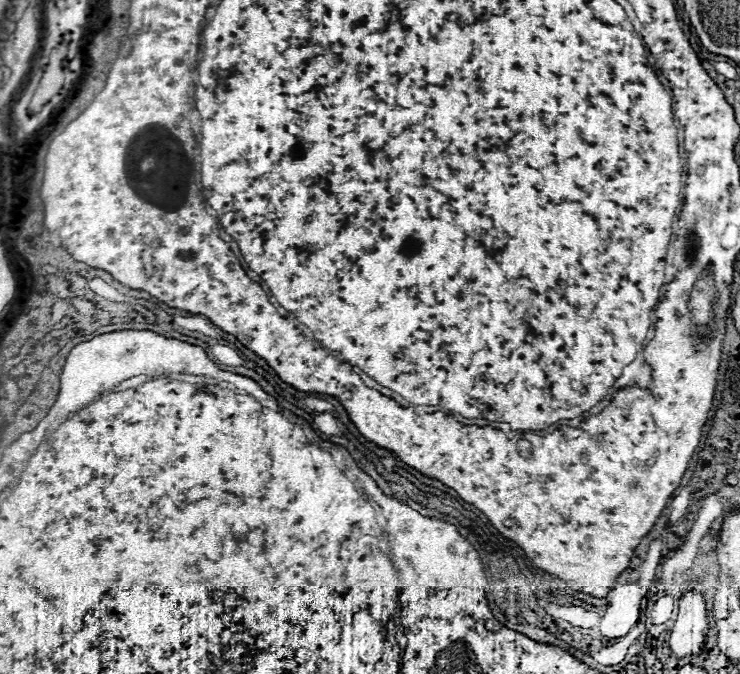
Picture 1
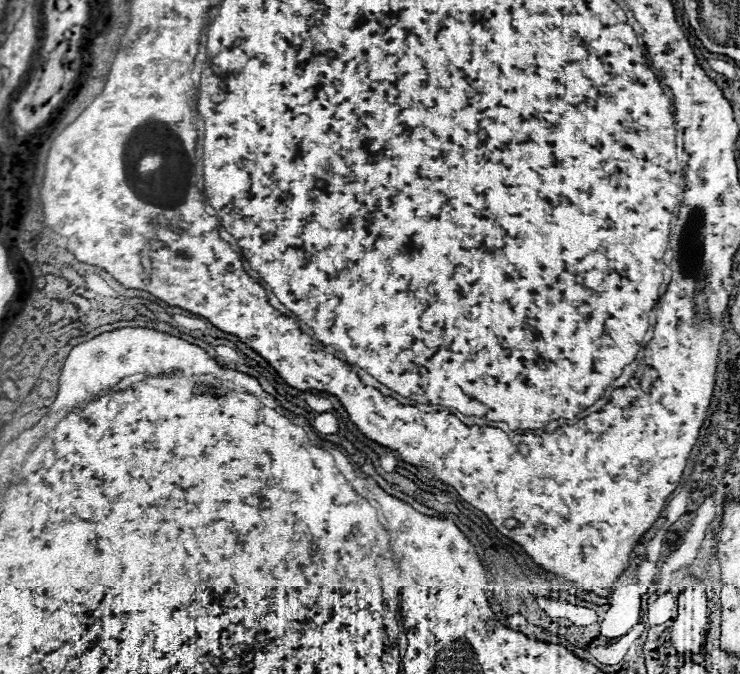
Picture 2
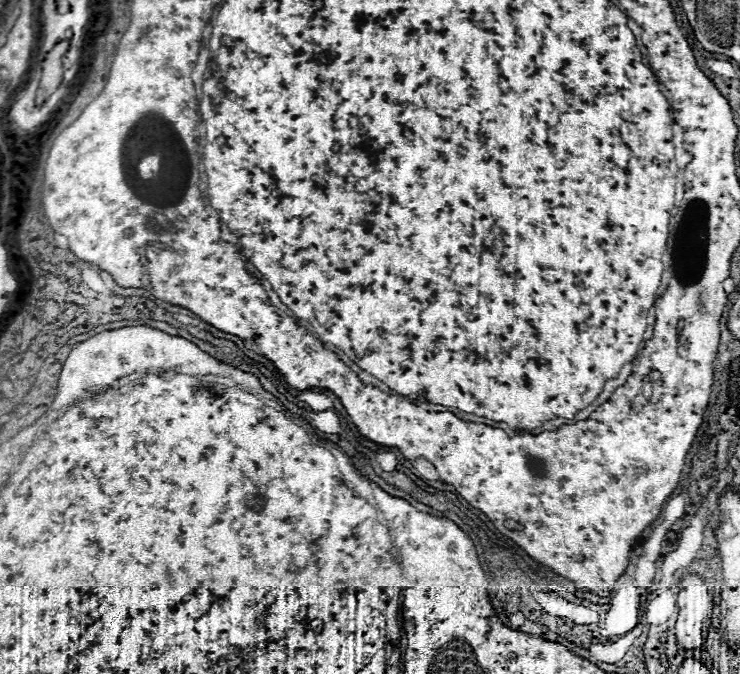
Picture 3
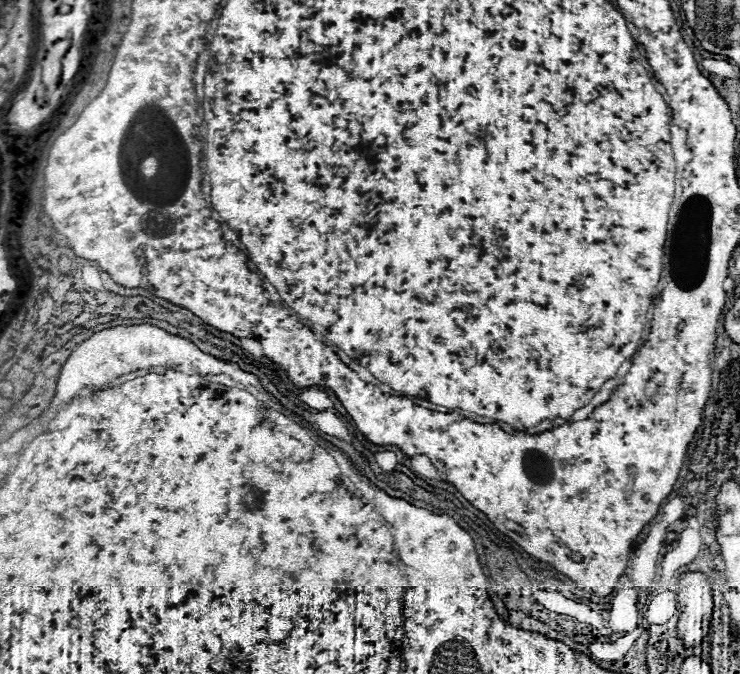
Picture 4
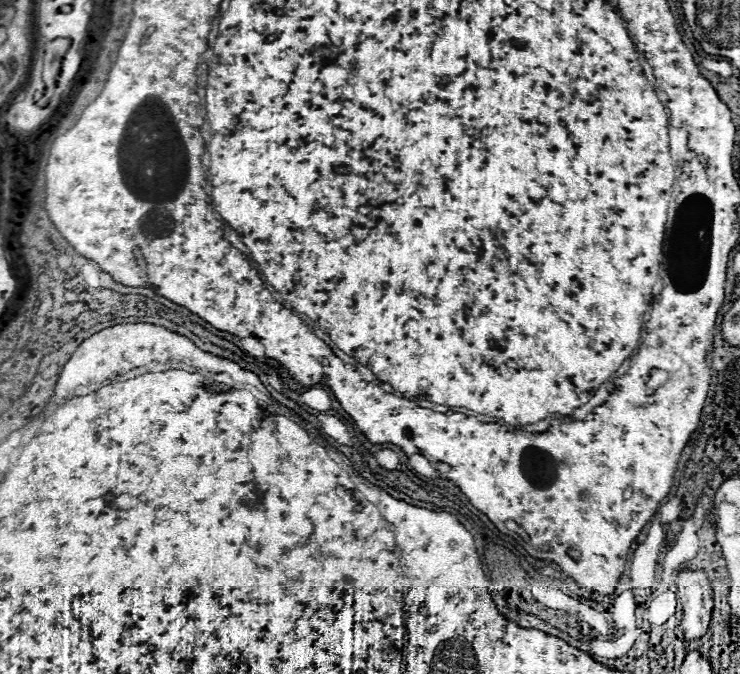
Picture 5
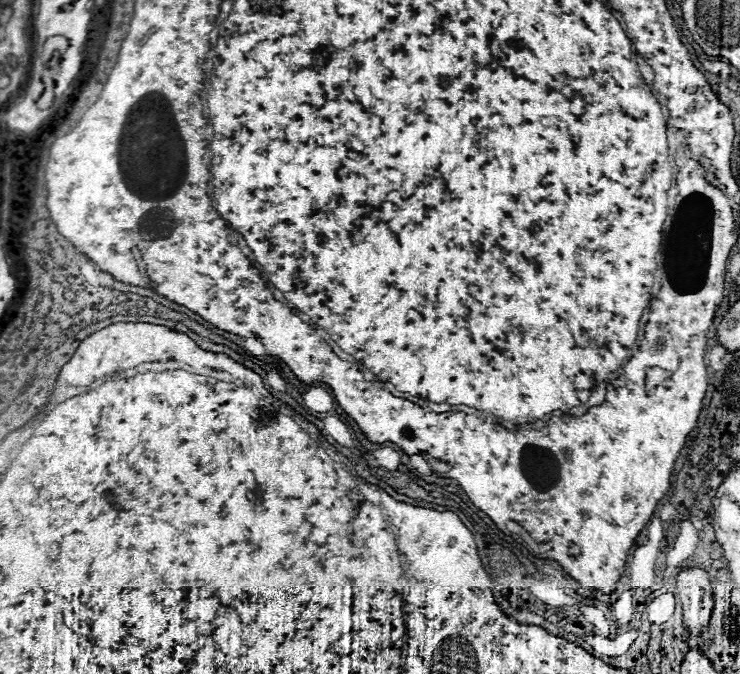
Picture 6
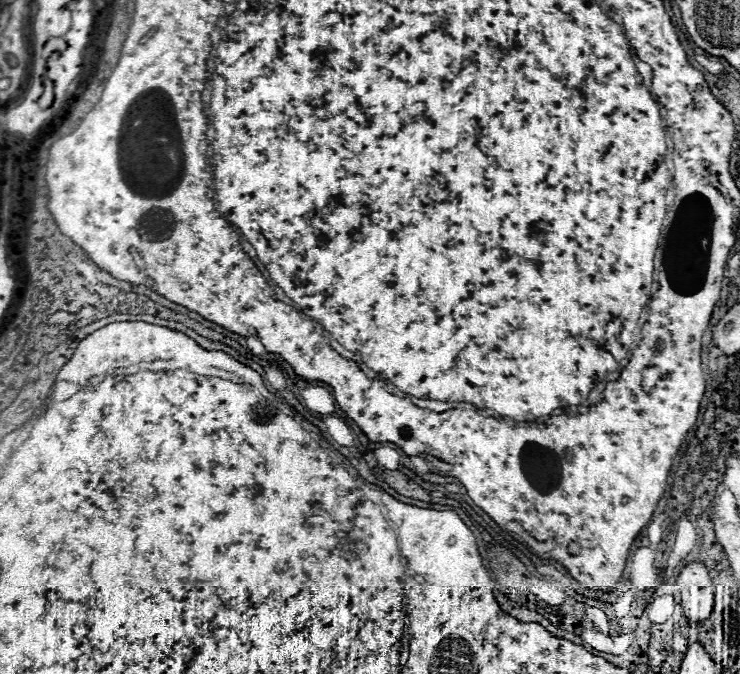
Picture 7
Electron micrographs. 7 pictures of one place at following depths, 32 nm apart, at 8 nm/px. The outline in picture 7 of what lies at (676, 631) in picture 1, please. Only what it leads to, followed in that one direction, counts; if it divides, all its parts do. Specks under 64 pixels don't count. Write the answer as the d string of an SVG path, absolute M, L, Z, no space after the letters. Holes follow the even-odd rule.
M696 562L684 566L676 580L676 588L686 610L686 620L694 626L702 624L710 616L714 606L712 580L708 576L708 570Z

